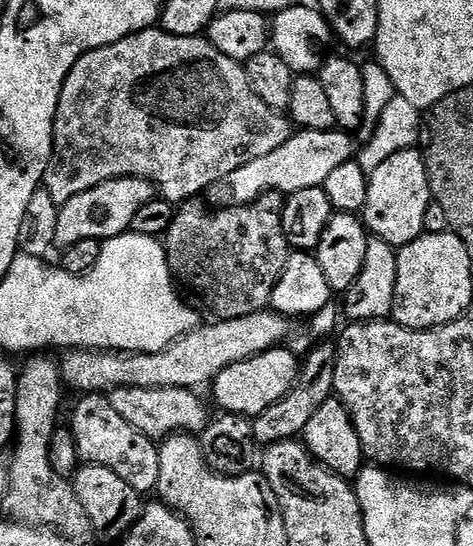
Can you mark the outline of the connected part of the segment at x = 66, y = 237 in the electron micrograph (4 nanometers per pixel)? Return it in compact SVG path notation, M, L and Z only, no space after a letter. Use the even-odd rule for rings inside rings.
M125 176L108 182L100 182L92 190L84 190L84 194L76 194L76 198L68 198L68 202L60 205L56 218L57 247L65 250L68 246L76 246L76 242L84 242L84 238L107 241L123 236L130 231L132 218L136 218L136 210L149 200L155 199L156 189L147 180L138 176Z

